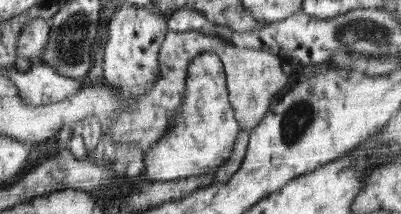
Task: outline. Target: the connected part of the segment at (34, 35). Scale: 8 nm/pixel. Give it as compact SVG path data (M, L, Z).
M42 18L29 20L21 30L16 42L16 55L28 59L30 63L40 63L50 32L50 21Z

